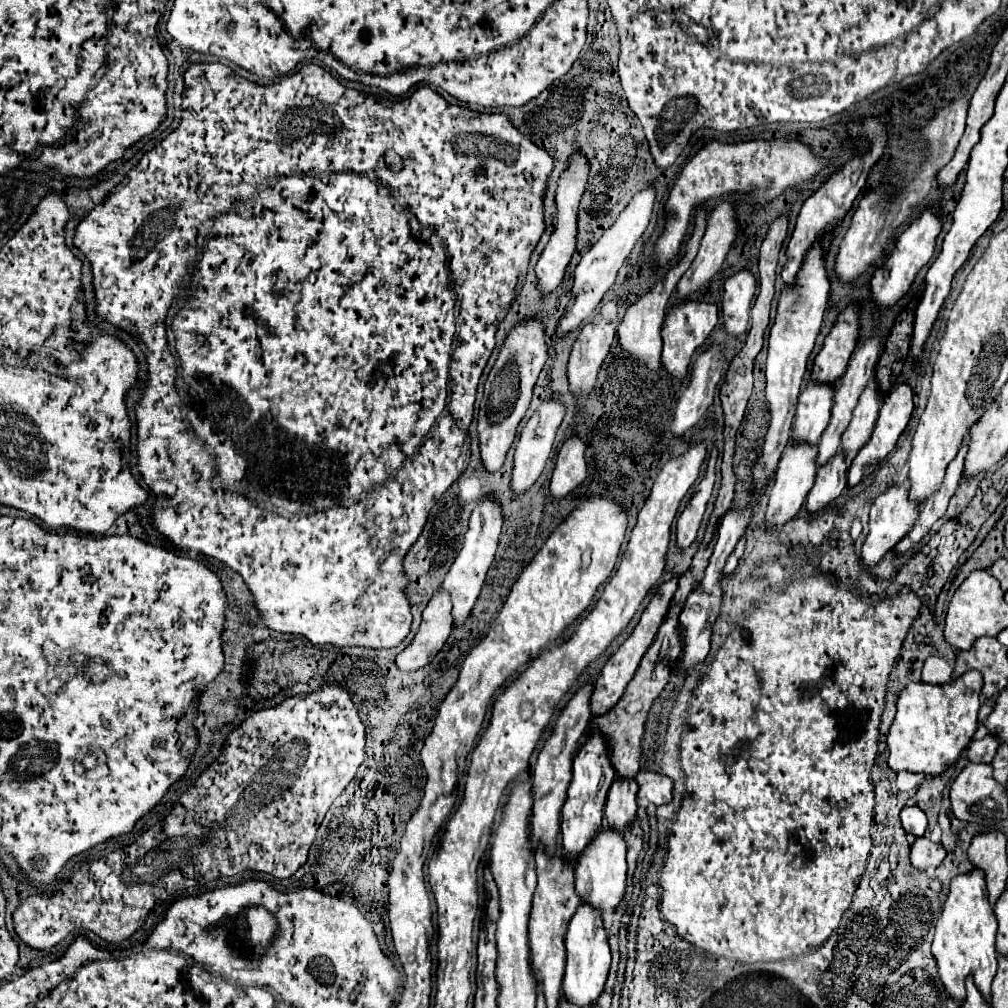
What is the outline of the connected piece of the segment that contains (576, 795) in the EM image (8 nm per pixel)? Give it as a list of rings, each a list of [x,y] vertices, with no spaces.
[[[591,735],[583,749],[573,757],[573,779],[567,791],[567,801],[563,805],[561,817],[561,833],[563,833],[563,859],[577,865],[579,855],[587,849],[587,843],[595,837],[595,833],[603,827],[603,807],[605,797],[615,781],[615,771],[609,763],[609,751],[601,735]]]

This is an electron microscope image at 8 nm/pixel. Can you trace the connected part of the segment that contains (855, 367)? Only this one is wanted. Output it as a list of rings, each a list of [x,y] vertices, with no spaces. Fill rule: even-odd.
[[[871,337],[865,341],[865,345],[861,349],[857,349],[849,361],[847,371],[841,377],[841,383],[835,391],[835,399],[833,399],[833,411],[831,411],[831,421],[829,427],[825,429],[825,433],[819,439],[819,455],[817,455],[817,467],[823,467],[823,463],[827,463],[827,459],[831,459],[831,455],[835,455],[835,451],[839,451],[839,443],[841,443],[841,435],[847,429],[855,403],[859,401],[859,395],[863,391],[863,387],[867,387],[867,383],[873,379],[873,371],[879,359],[879,349],[881,349],[881,337]]]

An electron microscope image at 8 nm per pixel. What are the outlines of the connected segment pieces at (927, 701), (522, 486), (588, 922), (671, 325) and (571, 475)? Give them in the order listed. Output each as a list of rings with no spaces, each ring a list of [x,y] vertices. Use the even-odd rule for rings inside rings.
[[[967,671],[965,675],[957,677],[955,681],[943,683],[943,685],[909,683],[897,699],[897,715],[895,715],[895,721],[887,735],[889,767],[893,771],[911,771],[911,773],[925,773],[925,775],[945,773],[959,759],[961,751],[971,743],[971,739],[977,731],[977,713],[981,707],[981,701],[979,701],[981,685],[983,685],[983,679],[981,679],[979,671]]]
[[[545,401],[537,407],[529,423],[523,427],[517,449],[515,449],[515,461],[513,461],[513,473],[511,473],[511,491],[515,497],[521,497],[525,491],[529,491],[539,479],[539,475],[543,473],[553,441],[555,441],[555,431],[559,429],[563,415],[565,415],[565,407],[559,401]]]
[[[581,905],[575,911],[565,935],[565,947],[567,947],[567,967],[563,979],[563,993],[571,1005],[591,1007],[601,997],[611,967],[611,951],[607,945],[607,935],[603,929],[601,915],[595,909]]]
[[[687,301],[677,305],[673,311],[667,313],[667,319],[663,323],[663,365],[665,369],[677,377],[685,379],[689,375],[689,365],[695,349],[707,339],[711,329],[717,325],[717,307],[713,303],[695,303]]]
[[[577,437],[565,441],[563,447],[559,449],[551,485],[549,485],[553,499],[567,497],[573,489],[577,489],[583,483],[587,475],[583,453],[585,453],[585,443]]]

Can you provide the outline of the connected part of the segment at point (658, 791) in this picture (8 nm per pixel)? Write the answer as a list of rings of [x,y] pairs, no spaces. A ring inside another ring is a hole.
[[[643,771],[635,777],[639,791],[639,799],[647,799],[653,805],[667,805],[673,801],[673,781],[667,775],[659,775],[653,771]]]

